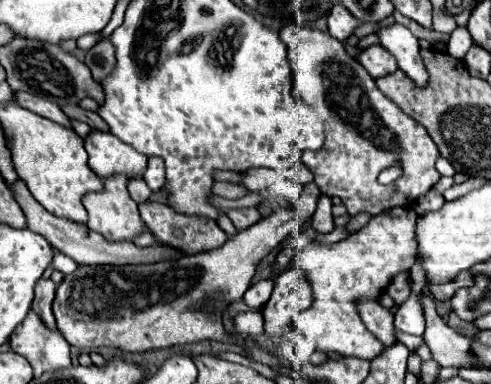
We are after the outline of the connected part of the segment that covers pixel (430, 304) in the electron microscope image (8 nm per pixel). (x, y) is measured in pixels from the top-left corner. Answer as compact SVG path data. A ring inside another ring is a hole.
M420 295L424 319L426 319L426 331L424 339L426 345L432 351L432 357L442 367L474 367L474 361L470 357L470 339L460 335L458 331L450 329L440 315L436 313L436 303L430 295Z

